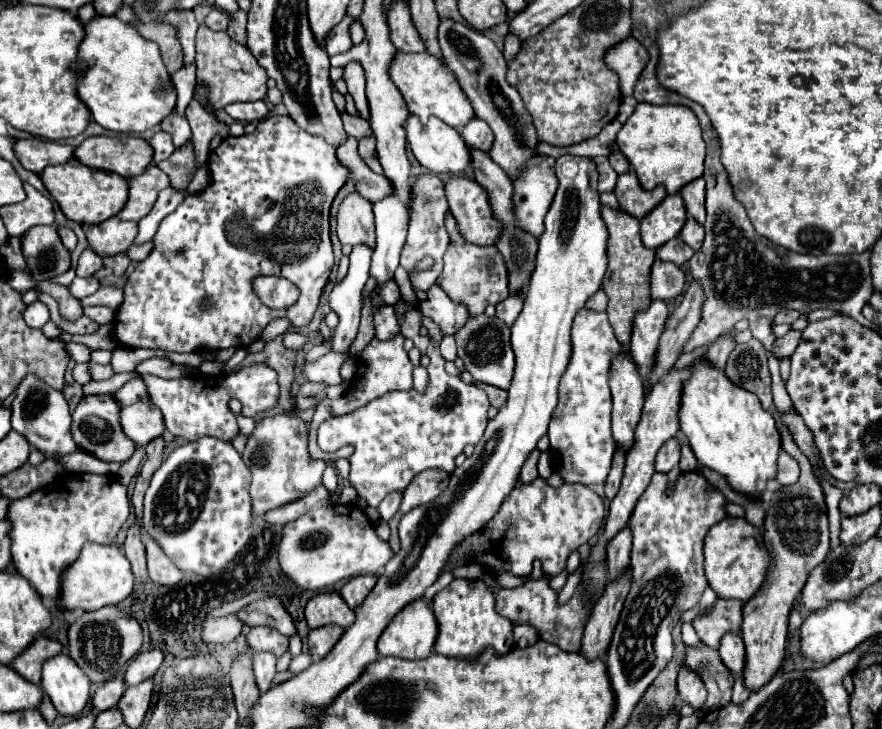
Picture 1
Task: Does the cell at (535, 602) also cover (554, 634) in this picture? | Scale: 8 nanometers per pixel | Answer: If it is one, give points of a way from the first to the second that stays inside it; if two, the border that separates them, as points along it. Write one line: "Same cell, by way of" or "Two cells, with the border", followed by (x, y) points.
Same cell, by way of (544, 625)

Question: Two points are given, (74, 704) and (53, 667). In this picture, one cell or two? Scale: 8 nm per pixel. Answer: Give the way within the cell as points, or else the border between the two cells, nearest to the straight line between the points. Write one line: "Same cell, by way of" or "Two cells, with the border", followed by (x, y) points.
Same cell, by way of (75, 694), (66, 686)

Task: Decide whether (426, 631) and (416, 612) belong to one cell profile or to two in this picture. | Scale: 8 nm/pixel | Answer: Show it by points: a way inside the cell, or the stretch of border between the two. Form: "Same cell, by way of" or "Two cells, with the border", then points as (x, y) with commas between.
Same cell, by way of (426, 628)

